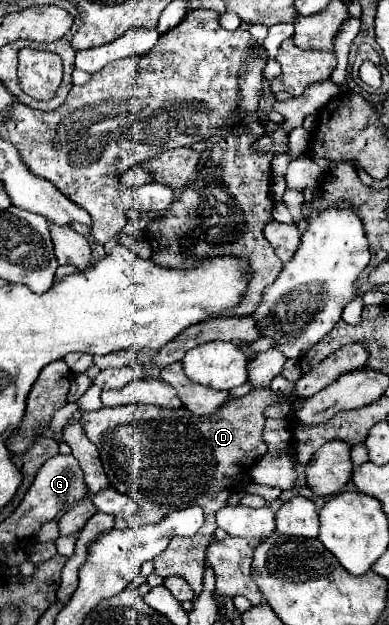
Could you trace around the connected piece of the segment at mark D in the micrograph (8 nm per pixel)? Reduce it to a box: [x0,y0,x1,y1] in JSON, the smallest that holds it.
[82,344,368,596]

